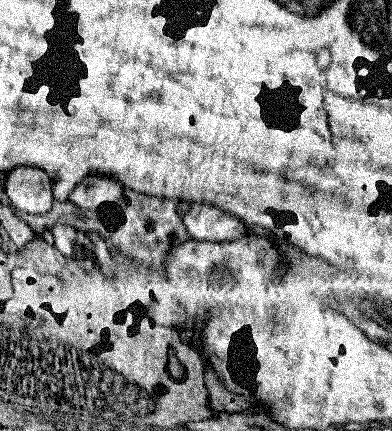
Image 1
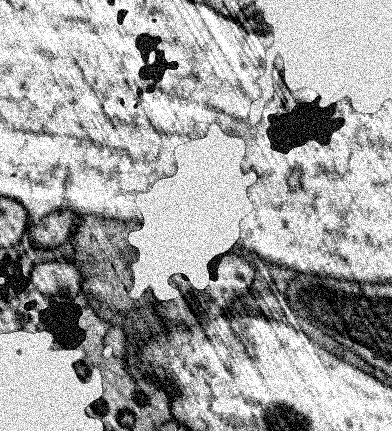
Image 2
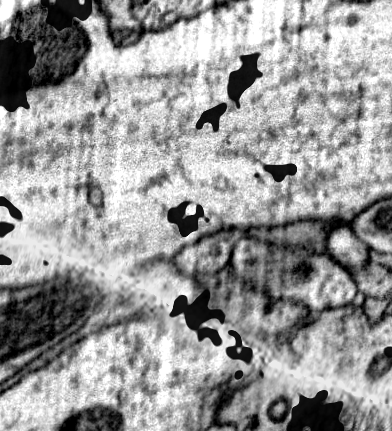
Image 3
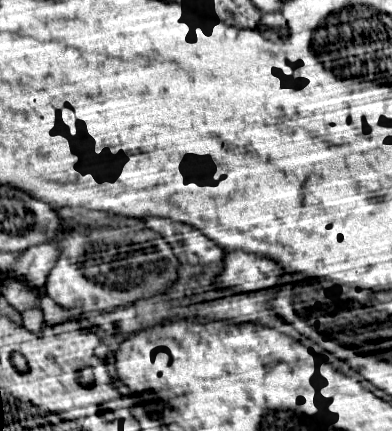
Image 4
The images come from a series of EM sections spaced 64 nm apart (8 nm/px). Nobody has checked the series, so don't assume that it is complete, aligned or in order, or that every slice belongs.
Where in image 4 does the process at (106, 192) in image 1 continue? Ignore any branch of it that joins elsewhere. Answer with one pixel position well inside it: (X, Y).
(34, 265)

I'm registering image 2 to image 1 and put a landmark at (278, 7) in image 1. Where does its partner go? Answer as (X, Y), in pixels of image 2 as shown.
(235, 26)

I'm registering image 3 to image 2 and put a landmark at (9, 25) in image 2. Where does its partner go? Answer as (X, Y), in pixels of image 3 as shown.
(376, 33)

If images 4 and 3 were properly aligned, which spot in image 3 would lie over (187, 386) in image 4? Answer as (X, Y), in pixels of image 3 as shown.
(196, 382)

